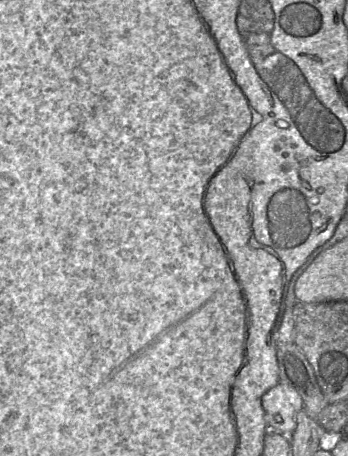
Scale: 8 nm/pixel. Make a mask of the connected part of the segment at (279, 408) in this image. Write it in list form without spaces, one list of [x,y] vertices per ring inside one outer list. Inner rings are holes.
[[[279,382],[262,396],[262,407],[265,410],[265,421],[271,430],[289,439],[304,403],[292,386]]]

